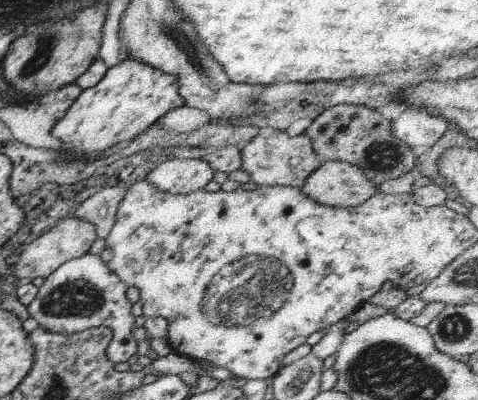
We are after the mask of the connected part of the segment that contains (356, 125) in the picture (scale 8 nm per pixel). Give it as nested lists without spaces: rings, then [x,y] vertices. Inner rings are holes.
[[[337,105],[323,111],[321,115],[313,120],[313,123],[306,130],[305,135],[311,139],[313,149],[322,160],[343,161],[356,165],[366,172],[372,182],[377,186],[383,181],[398,179],[407,173],[414,173],[417,169],[419,156],[415,156],[413,149],[391,135],[391,120],[383,117],[377,110],[359,105]]]

